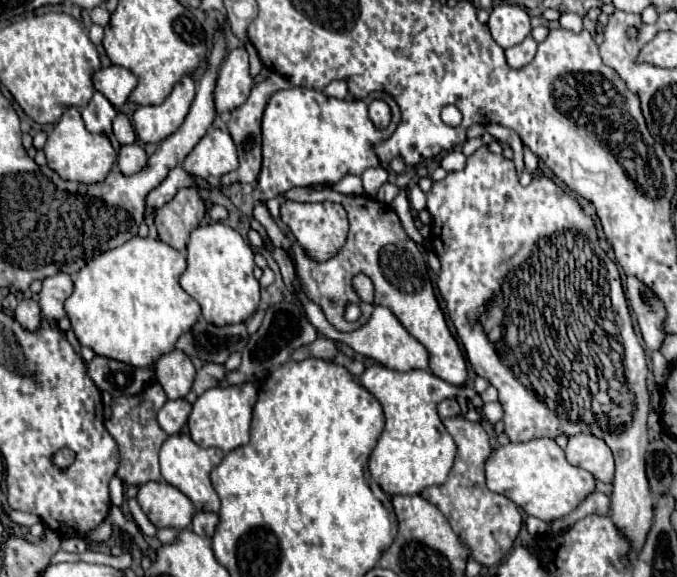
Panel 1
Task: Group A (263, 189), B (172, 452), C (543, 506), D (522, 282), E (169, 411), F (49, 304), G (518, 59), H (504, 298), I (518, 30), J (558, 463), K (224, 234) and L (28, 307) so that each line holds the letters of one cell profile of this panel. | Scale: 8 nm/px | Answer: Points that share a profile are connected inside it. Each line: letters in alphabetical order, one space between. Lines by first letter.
A
B
C J
D H
E
F
G
I
K
L

